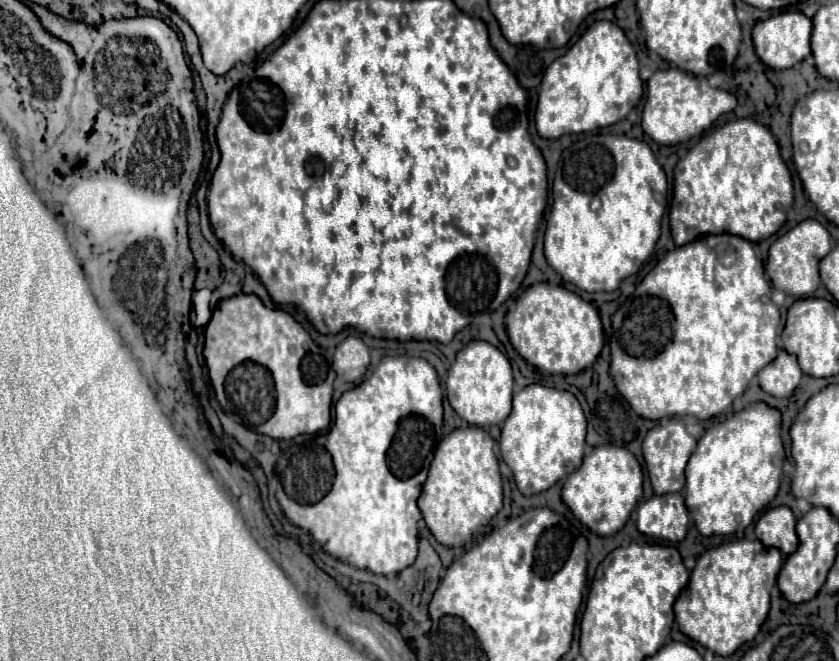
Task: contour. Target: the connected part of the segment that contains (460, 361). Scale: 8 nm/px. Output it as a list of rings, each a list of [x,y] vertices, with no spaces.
[[[473,340],[457,352],[453,366],[449,368],[447,382],[447,400],[451,408],[473,426],[503,424],[511,412],[511,394],[513,394],[513,372],[509,360],[489,342]]]

